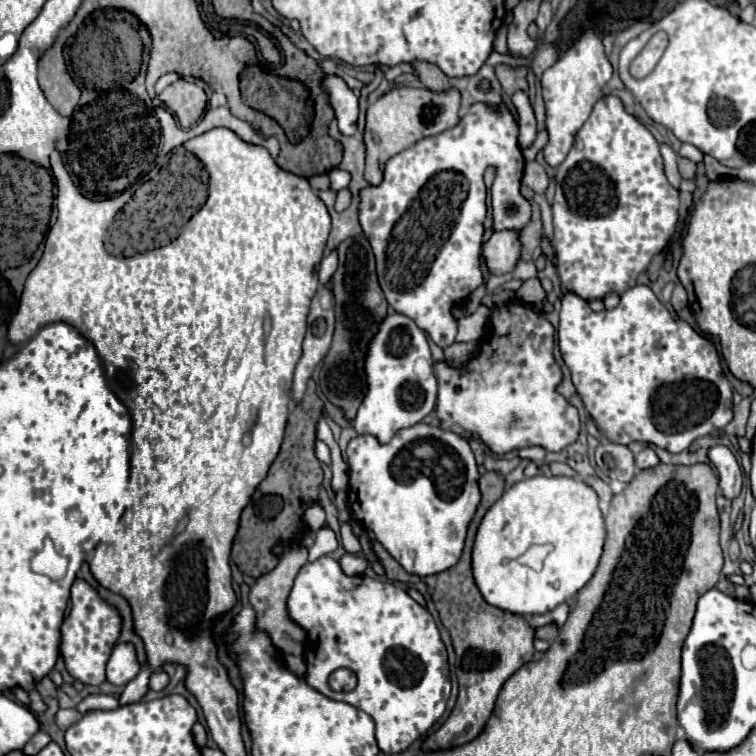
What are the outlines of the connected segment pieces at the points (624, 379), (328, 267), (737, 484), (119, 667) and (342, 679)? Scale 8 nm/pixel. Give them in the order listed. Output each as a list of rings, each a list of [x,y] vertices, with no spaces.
[[[647,285],[627,289],[615,309],[601,313],[593,311],[575,293],[567,293],[563,297],[557,335],[563,361],[571,371],[573,385],[585,409],[601,435],[613,443],[629,445],[641,441],[653,443],[669,453],[681,453],[695,439],[723,429],[733,419],[733,389],[723,373],[717,349],[689,323],[673,319]]]
[[[333,249],[327,257],[323,257],[323,261],[321,261],[321,265],[319,265],[319,283],[321,285],[327,285],[329,281],[331,281],[331,275],[335,273],[335,269],[337,269],[337,251]]]
[[[713,445],[713,447],[709,447],[707,457],[719,473],[719,487],[721,487],[723,495],[729,499],[737,497],[741,491],[741,485],[743,485],[743,473],[741,473],[741,467],[739,467],[737,459],[733,457],[731,449],[725,445]]]
[[[121,643],[113,649],[107,661],[107,681],[113,685],[127,685],[137,673],[141,665],[135,655],[135,647],[129,643]]]
[[[337,669],[329,681],[331,683],[355,683],[357,679],[355,679],[355,673],[351,669]]]

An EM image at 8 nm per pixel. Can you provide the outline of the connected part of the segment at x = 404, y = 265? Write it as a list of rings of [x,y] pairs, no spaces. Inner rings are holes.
[[[477,103],[455,127],[439,135],[421,139],[413,147],[391,157],[385,165],[383,183],[379,187],[371,185],[361,191],[359,221],[373,247],[377,259],[377,277],[387,297],[387,303],[397,313],[411,317],[441,349],[455,343],[457,335],[457,321],[451,315],[451,307],[465,303],[469,293],[483,283],[479,251],[485,233],[483,221],[487,215],[487,189],[483,183],[483,173],[487,167],[495,167],[495,181],[491,185],[493,229],[515,229],[521,233],[531,221],[531,203],[521,195],[521,177],[525,161],[517,143],[517,135],[519,123],[507,105]],[[509,205],[517,207],[515,215],[507,213]]]

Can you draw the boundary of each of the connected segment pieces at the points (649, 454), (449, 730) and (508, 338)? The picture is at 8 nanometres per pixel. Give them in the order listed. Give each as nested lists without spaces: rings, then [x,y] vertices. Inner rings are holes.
[[[645,447],[641,453],[635,455],[635,465],[637,465],[637,469],[649,469],[649,467],[659,465],[659,457],[655,455],[655,451],[651,447]]]
[[[485,473],[479,479],[479,489],[481,489],[481,503],[477,507],[475,519],[469,525],[467,539],[465,539],[465,549],[457,565],[451,569],[429,575],[425,583],[429,585],[433,593],[435,607],[439,611],[441,623],[445,629],[449,629],[453,649],[457,655],[455,663],[455,675],[459,681],[459,697],[455,703],[455,709],[451,711],[449,719],[421,743],[421,751],[441,751],[441,749],[451,749],[459,747],[463,743],[473,741],[485,727],[487,719],[493,713],[495,699],[503,687],[503,683],[525,663],[533,661],[533,629],[519,617],[507,611],[501,611],[493,605],[489,605],[471,575],[471,547],[473,539],[477,533],[477,527],[481,523],[481,517],[489,511],[489,507],[503,495],[503,477],[497,473]]]
[[[511,303],[503,309],[491,311],[491,325],[481,339],[481,353],[469,359],[463,367],[451,367],[449,363],[437,361],[435,373],[439,381],[437,417],[439,427],[457,433],[463,439],[477,437],[491,453],[505,455],[523,447],[543,447],[545,451],[563,451],[577,441],[581,421],[577,409],[557,391],[563,371],[553,357],[555,329],[543,313],[527,303]]]

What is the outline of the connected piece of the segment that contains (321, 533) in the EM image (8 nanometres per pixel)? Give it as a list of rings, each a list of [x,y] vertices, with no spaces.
[[[323,525],[323,527],[319,527],[319,531],[315,531],[315,543],[309,547],[309,561],[317,561],[319,557],[323,557],[335,549],[337,549],[335,533],[331,531],[331,527]]]

